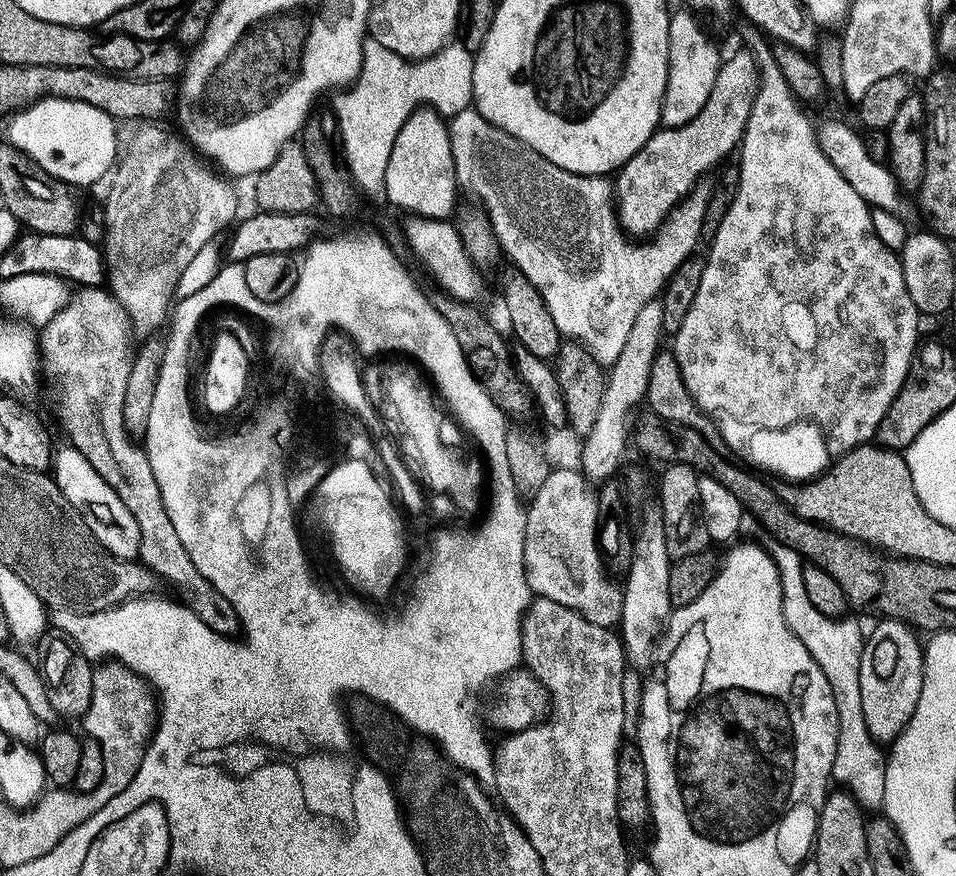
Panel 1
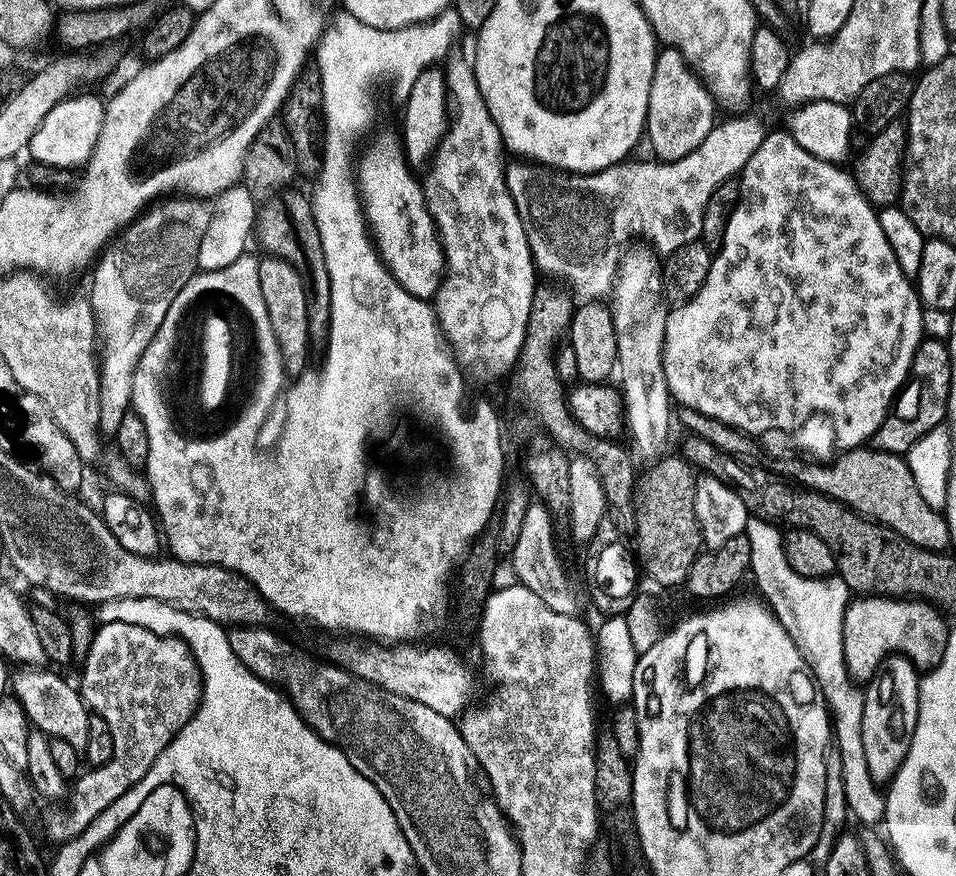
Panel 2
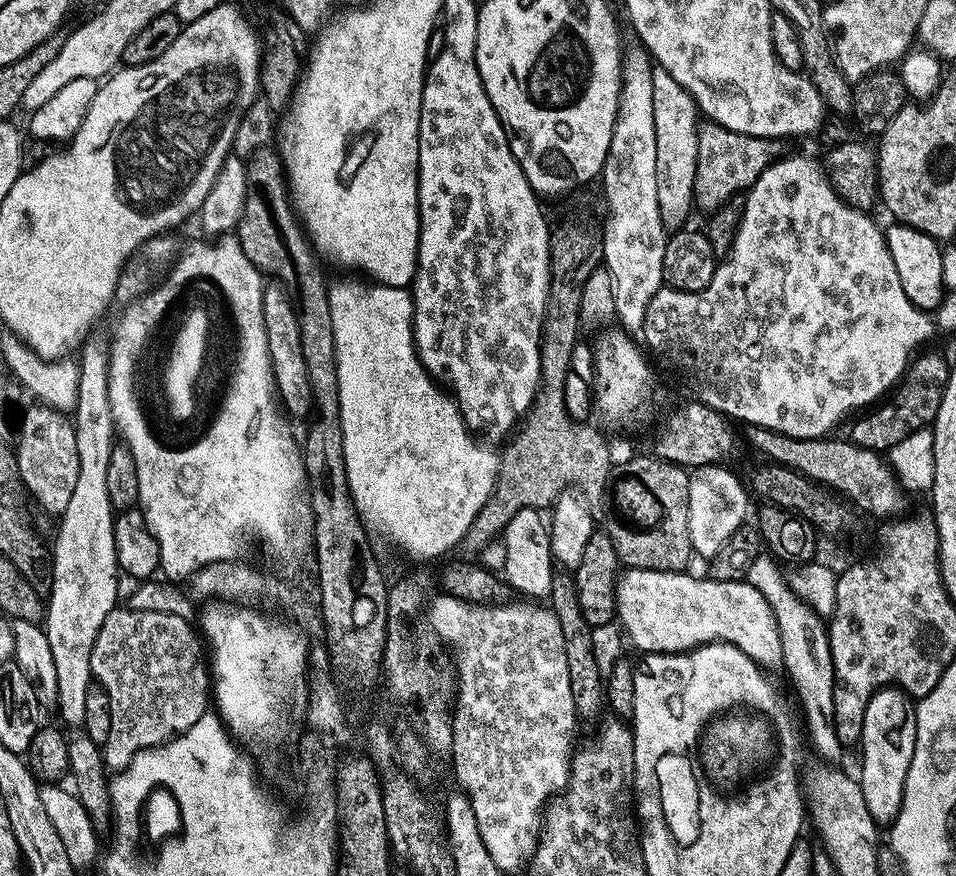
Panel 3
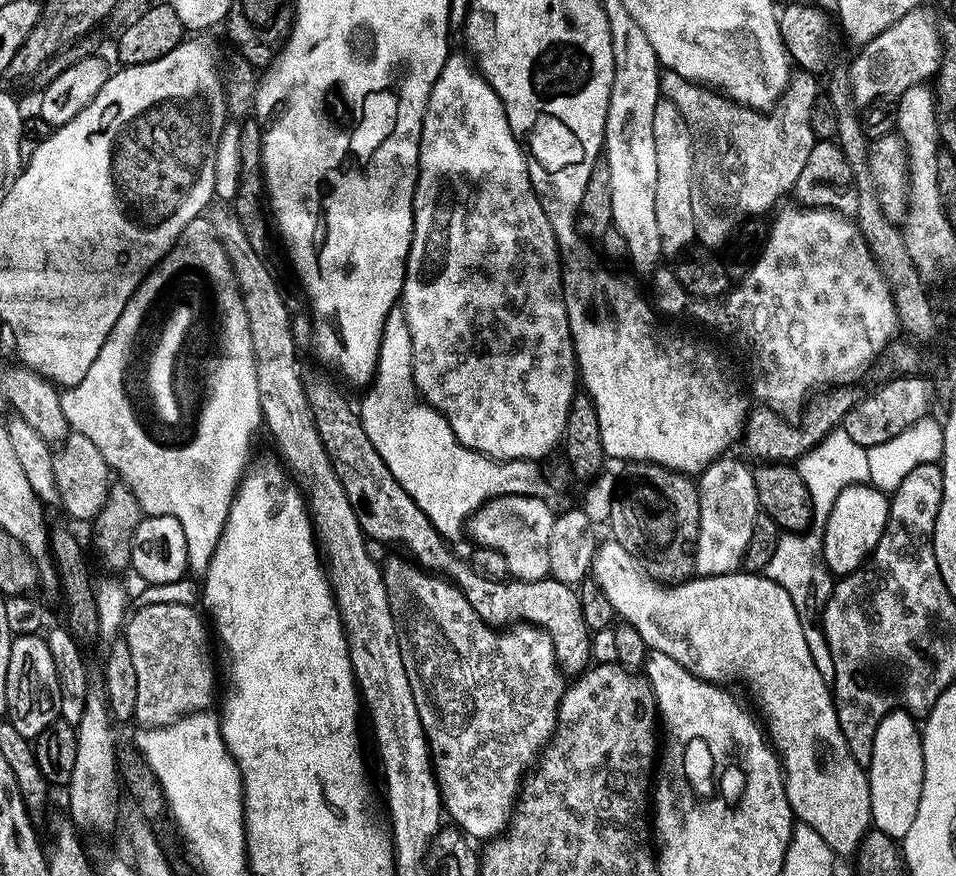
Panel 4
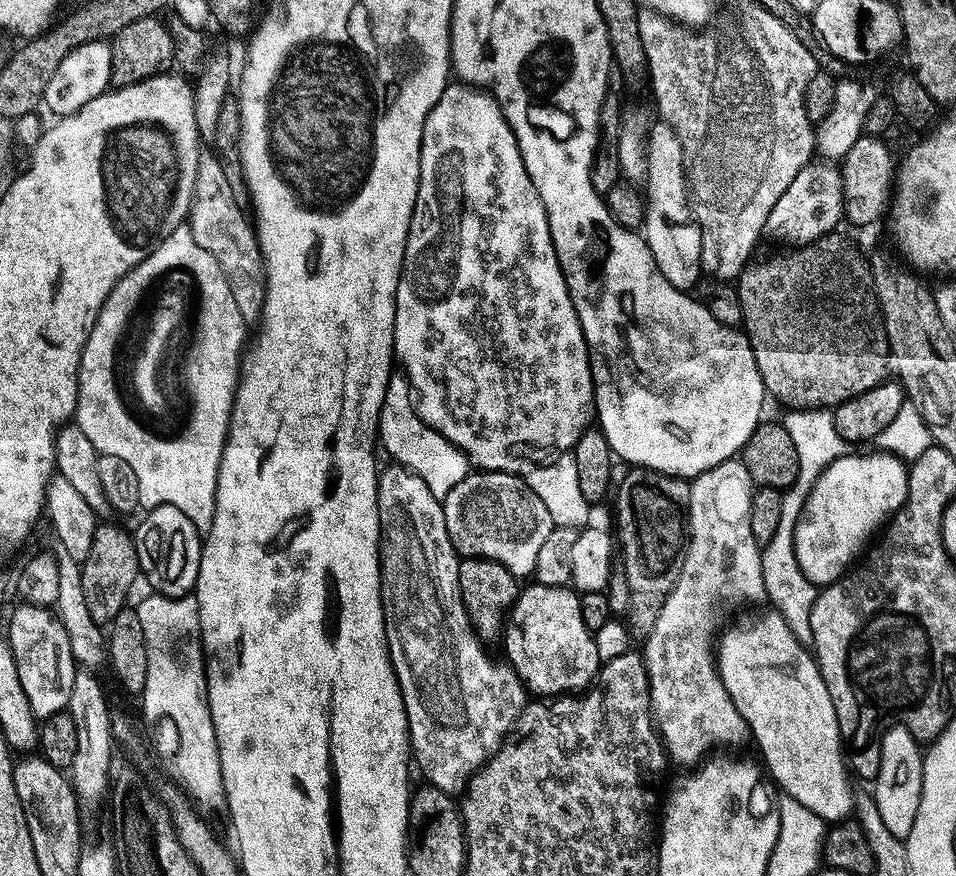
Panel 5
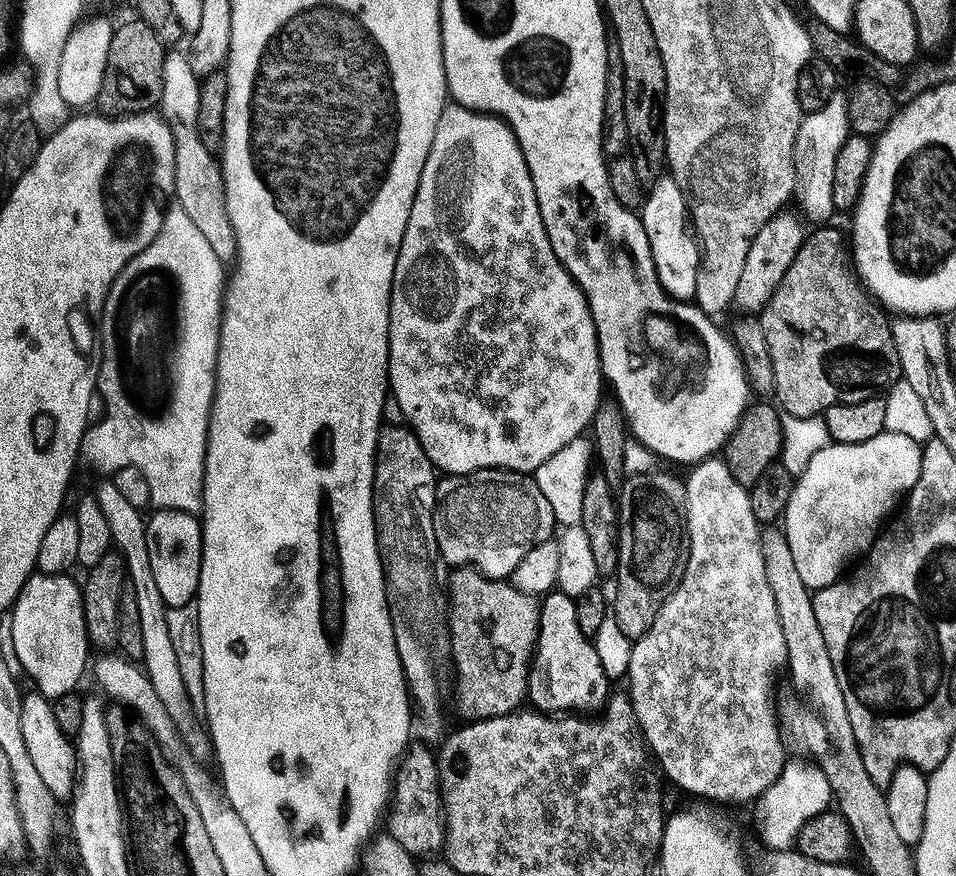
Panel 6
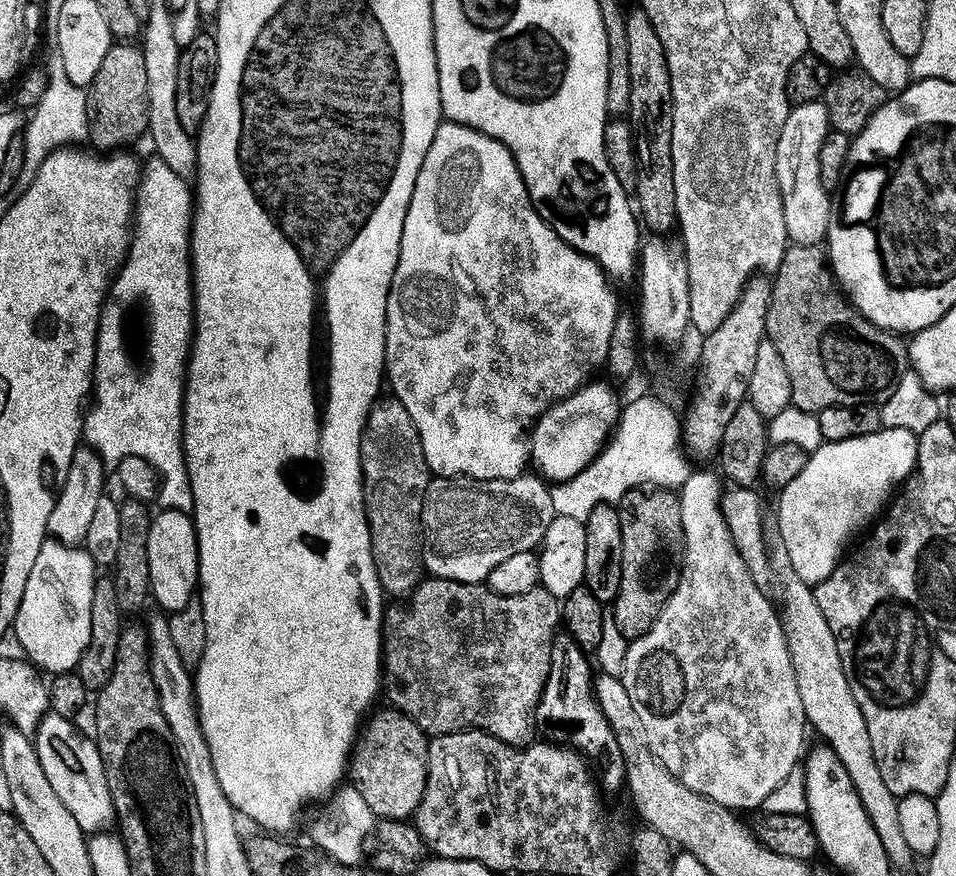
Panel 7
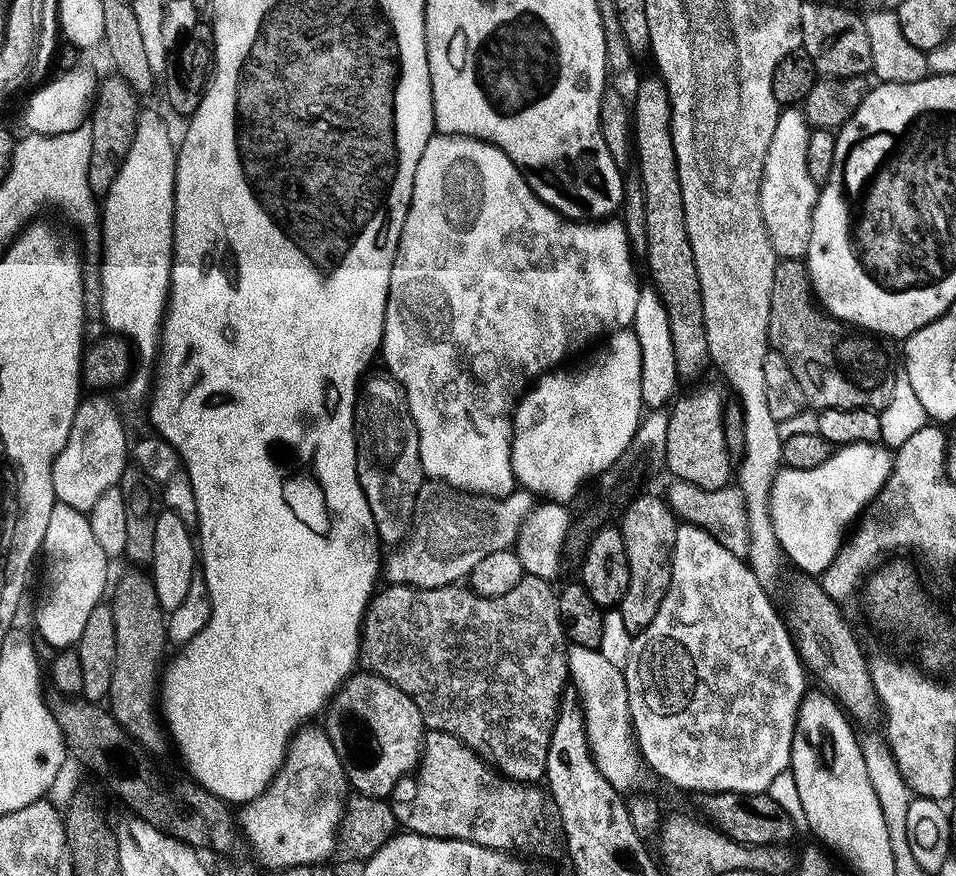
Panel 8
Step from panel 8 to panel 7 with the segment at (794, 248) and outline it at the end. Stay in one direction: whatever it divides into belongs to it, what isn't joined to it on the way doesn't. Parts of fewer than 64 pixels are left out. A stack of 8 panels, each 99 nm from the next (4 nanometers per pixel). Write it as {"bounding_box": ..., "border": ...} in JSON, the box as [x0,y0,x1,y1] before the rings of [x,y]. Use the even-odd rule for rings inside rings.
{"bounding_box":[776,99,834,244],"border":[[[823,99],[789,107],[776,147],[776,184],[780,187],[786,234],[794,244],[820,244],[834,219],[834,200],[822,186],[818,170],[820,151],[830,135],[828,111]]]}

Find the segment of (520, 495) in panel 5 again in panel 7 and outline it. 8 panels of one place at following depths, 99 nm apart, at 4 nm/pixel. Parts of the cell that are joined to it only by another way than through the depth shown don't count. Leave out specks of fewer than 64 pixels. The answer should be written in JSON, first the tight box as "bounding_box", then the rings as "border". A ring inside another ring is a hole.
{"bounding_box":[422,474,557,584],"border":[[[521,474],[513,480],[469,480],[437,475],[429,479],[422,502],[422,559],[429,577],[484,584],[500,562],[522,551],[533,551],[557,515],[549,485],[539,475]]]}

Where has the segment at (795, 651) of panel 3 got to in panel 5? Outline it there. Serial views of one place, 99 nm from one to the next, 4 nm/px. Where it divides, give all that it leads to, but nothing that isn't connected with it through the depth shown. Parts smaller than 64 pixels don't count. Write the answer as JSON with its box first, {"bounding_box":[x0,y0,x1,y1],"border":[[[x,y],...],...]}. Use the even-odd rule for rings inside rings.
{"bounding_box":[761,409,848,646],"border":[[[795,409],[787,411],[782,418],[784,429],[793,439],[794,448],[798,451],[798,478],[790,488],[781,493],[782,502],[781,521],[778,522],[777,533],[770,542],[761,547],[763,568],[763,582],[765,595],[786,618],[791,632],[798,638],[800,644],[808,646],[813,640],[813,631],[810,630],[810,610],[817,600],[819,587],[810,582],[802,574],[798,566],[796,551],[793,546],[793,534],[796,532],[797,522],[804,512],[805,503],[821,473],[838,457],[847,455],[848,444],[838,434],[833,417],[825,409]]]}

